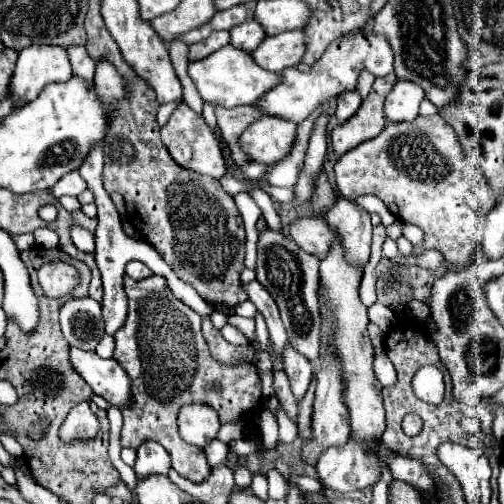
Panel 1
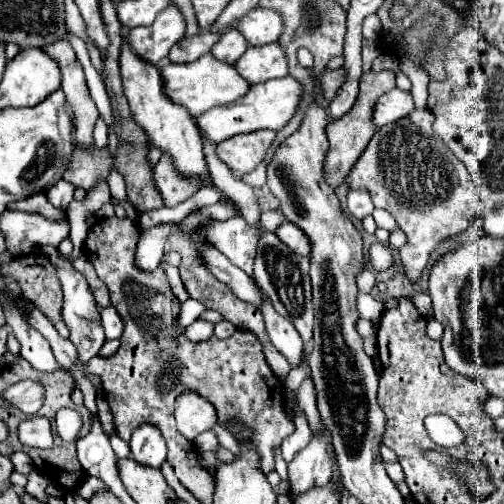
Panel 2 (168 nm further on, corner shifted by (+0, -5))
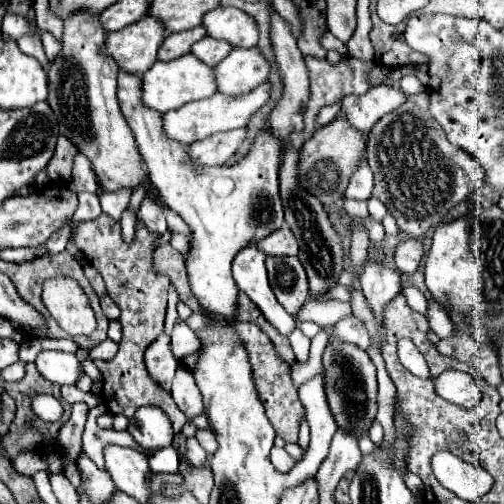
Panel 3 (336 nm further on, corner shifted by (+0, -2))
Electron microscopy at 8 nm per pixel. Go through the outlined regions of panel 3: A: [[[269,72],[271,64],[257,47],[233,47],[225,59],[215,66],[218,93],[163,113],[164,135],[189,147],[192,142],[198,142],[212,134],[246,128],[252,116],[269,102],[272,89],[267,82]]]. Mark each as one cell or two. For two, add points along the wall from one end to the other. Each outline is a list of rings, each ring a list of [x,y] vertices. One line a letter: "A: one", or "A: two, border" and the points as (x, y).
A: two, border (266, 82), (263, 81), (249, 91), (233, 96), (221, 92), (218, 93)

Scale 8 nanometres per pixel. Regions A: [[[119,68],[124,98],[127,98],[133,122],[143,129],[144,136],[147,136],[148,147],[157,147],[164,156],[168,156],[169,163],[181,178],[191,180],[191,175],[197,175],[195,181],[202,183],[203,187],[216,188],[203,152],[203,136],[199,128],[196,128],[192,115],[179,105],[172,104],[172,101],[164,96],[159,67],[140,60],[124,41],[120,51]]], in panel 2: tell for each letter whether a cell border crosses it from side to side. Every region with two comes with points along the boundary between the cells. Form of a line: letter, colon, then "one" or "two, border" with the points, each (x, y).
A: one

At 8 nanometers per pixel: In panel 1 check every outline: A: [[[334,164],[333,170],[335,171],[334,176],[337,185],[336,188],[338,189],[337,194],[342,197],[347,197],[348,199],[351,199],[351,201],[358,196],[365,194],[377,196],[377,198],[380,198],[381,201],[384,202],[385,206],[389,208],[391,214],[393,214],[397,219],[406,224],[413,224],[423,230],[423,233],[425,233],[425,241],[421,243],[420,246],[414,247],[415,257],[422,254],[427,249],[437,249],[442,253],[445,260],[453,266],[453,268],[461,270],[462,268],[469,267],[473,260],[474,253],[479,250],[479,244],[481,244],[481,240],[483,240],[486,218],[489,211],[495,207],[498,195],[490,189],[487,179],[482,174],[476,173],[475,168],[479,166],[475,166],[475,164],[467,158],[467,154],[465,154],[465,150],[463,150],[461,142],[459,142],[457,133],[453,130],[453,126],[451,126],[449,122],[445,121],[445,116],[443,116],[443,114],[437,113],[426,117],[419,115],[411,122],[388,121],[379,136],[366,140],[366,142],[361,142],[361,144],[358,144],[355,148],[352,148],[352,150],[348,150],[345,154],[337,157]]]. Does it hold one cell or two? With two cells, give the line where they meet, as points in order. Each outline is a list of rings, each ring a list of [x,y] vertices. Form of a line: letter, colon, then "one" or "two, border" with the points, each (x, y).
A: one

